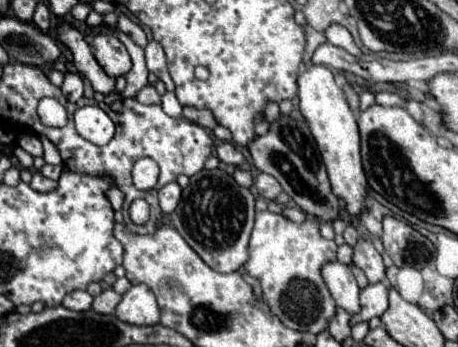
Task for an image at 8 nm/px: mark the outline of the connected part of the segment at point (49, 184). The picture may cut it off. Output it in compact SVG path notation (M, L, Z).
M37 171L37 173L33 173L33 181L31 181L31 187L33 187L35 191L41 191L41 193L49 193L49 191L53 191L53 189L57 187L57 181L53 181L53 179L47 179L47 177L43 177L43 175Z

